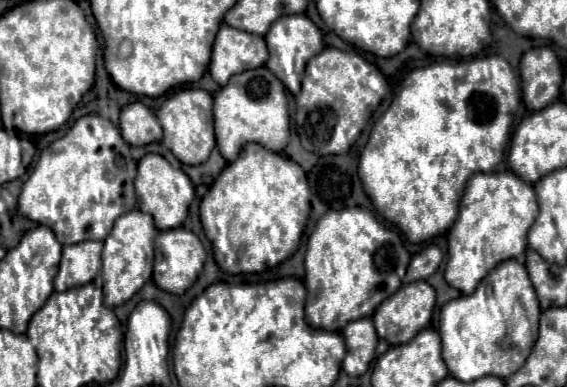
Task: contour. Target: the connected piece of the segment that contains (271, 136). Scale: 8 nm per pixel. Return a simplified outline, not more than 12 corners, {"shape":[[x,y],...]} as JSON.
{"shape":[[265,66],[215,94],[217,146],[233,162],[247,142],[281,152],[285,86]]}

